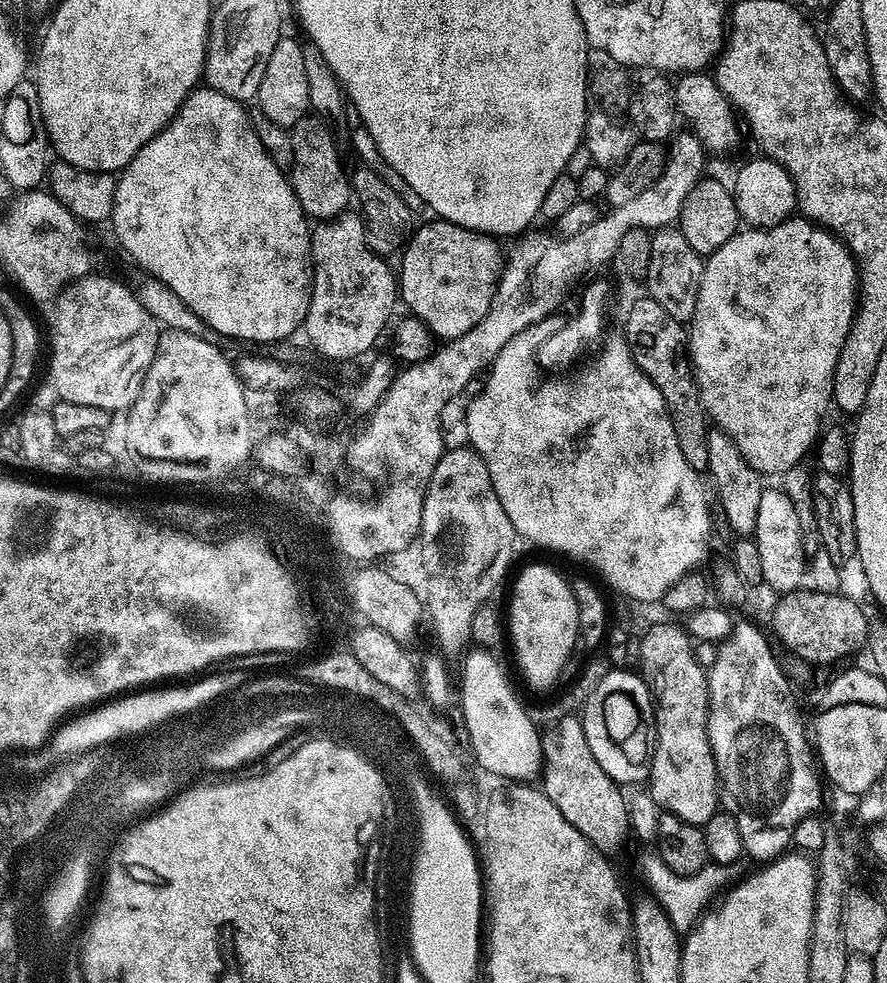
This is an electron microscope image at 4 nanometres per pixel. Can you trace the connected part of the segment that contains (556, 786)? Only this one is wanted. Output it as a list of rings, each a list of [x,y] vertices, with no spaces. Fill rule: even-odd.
[[[575,715],[566,716],[549,727],[540,741],[542,753],[542,790],[562,810],[562,818],[578,830],[595,848],[609,850],[620,848],[624,844],[624,832],[629,831],[628,811],[621,785],[611,780],[598,766],[598,758],[586,742],[584,721]]]

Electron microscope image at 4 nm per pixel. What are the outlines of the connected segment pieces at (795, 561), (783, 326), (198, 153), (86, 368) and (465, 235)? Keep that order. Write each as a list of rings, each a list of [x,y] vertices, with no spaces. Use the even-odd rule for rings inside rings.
[[[765,487],[762,502],[758,502],[758,526],[754,533],[758,557],[761,558],[763,583],[776,591],[776,594],[795,592],[803,585],[806,557],[802,550],[802,534],[798,526],[798,513],[794,511],[794,502],[779,488]]]
[[[789,218],[782,221],[778,226],[773,228],[753,228],[745,227],[738,230],[730,238],[730,242],[722,242],[722,246],[718,246],[718,250],[714,250],[706,257],[704,261],[704,269],[702,270],[702,282],[698,286],[698,298],[694,306],[694,314],[690,323],[687,325],[688,333],[688,359],[692,365],[693,373],[696,377],[696,384],[700,387],[700,400],[704,404],[704,410],[707,419],[719,431],[724,432],[734,442],[734,446],[738,446],[738,450],[742,454],[742,458],[746,458],[746,462],[750,462],[750,466],[755,472],[763,474],[765,477],[771,478],[772,475],[782,474],[786,470],[790,470],[790,466],[801,463],[805,459],[804,455],[813,451],[814,445],[817,443],[818,437],[822,431],[822,425],[825,423],[824,411],[830,408],[832,404],[832,383],[834,382],[834,366],[838,366],[838,354],[842,354],[842,342],[846,342],[846,334],[850,334],[850,326],[852,319],[856,316],[856,306],[858,303],[858,273],[856,271],[856,262],[852,259],[852,253],[845,247],[839,238],[833,236],[831,232],[812,223],[810,220],[803,218]]]
[[[197,86],[182,102],[176,116],[161,130],[132,161],[116,176],[114,190],[114,206],[110,217],[110,225],[116,231],[116,240],[128,251],[128,256],[140,268],[145,268],[147,275],[160,279],[178,294],[190,308],[205,323],[213,327],[221,335],[226,335],[229,341],[253,340],[256,344],[272,344],[275,340],[284,340],[295,332],[301,331],[304,319],[312,297],[312,237],[310,235],[310,220],[304,215],[302,206],[294,194],[285,169],[274,166],[270,154],[258,142],[258,134],[254,134],[252,117],[249,109],[241,101],[226,98],[226,94],[218,94],[218,90],[207,86]]]
[[[114,275],[110,280],[106,279],[106,277],[103,279],[83,280],[80,284],[76,284],[76,287],[64,293],[63,299],[60,300],[59,311],[57,311],[55,317],[55,333],[50,337],[52,361],[48,364],[48,376],[52,379],[52,388],[57,392],[57,397],[60,400],[74,402],[78,406],[98,406],[110,414],[123,413],[134,402],[138,381],[141,379],[144,369],[150,366],[150,362],[154,362],[158,338],[162,331],[161,325],[157,323],[157,320],[143,308],[137,293],[131,287],[128,289],[129,285],[123,279],[119,284],[113,284],[115,278],[116,276]]]
[[[432,218],[429,224],[418,228],[409,235],[402,248],[404,257],[400,260],[400,268],[398,264],[398,296],[403,307],[405,304],[407,311],[421,320],[433,337],[447,342],[478,326],[486,310],[490,310],[502,271],[502,248],[500,252],[497,237],[463,228],[448,220]]]

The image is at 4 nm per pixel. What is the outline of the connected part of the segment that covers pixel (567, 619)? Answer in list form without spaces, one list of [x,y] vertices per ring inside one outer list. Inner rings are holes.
[[[528,564],[516,576],[512,584],[512,601],[506,612],[506,628],[510,633],[510,644],[516,651],[516,660],[520,663],[520,672],[528,679],[532,688],[548,688],[564,672],[572,651],[578,648],[578,602],[574,602],[572,585],[560,572],[555,572],[548,564]]]

